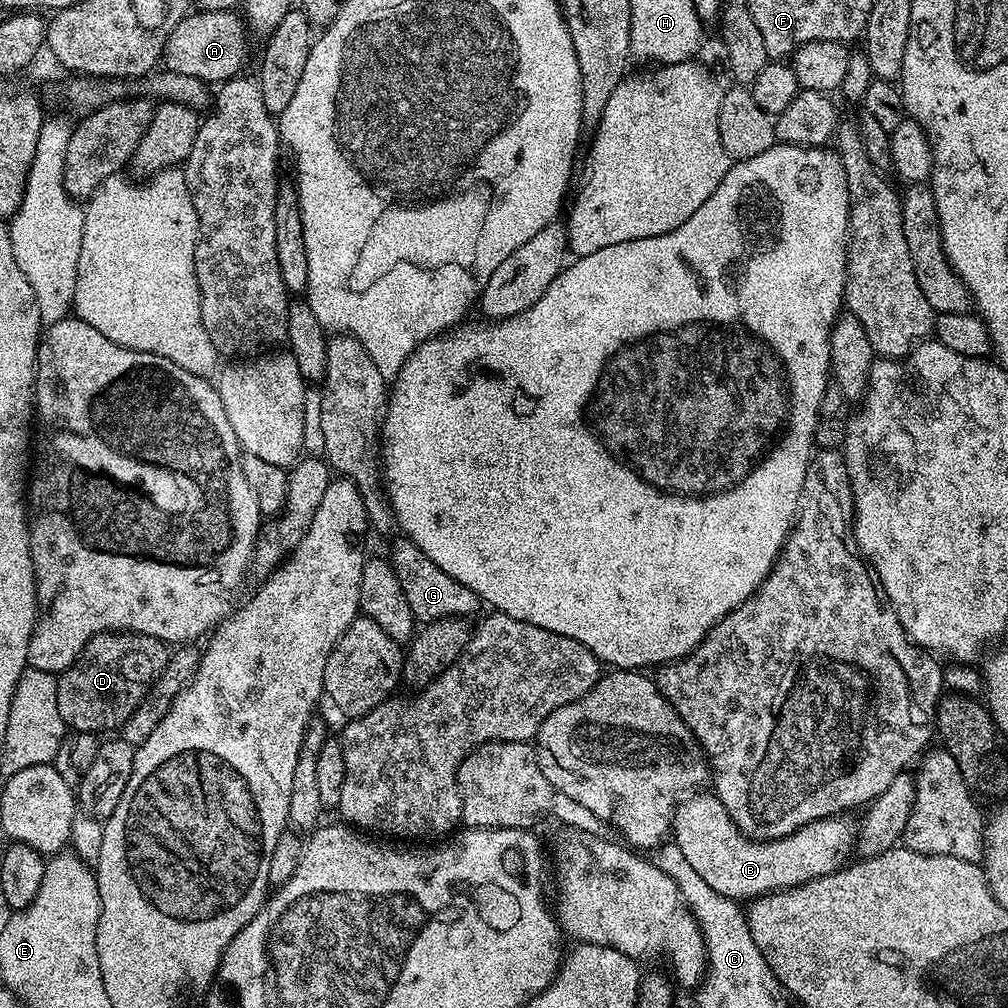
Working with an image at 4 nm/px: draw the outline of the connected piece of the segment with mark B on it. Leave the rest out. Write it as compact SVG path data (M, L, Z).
M700 790L677 803L676 812L672 815L670 836L678 849L682 850L683 857L690 862L692 869L695 869L711 889L737 902L751 902L757 896L778 892L781 888L797 888L799 884L817 880L819 876L829 876L831 872L839 872L845 867L849 859L847 856L854 852L854 824L853 821L851 824L844 819L848 818L843 815L827 816L777 840L751 840L742 834L739 826L730 818L726 806L722 806L715 794Z

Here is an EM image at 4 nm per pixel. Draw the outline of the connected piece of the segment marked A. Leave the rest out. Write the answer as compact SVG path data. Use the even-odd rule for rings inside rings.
M193 10L174 26L174 34L164 47L163 67L174 74L203 80L209 86L219 86L241 75L240 67L248 60L248 36L245 21L235 11Z

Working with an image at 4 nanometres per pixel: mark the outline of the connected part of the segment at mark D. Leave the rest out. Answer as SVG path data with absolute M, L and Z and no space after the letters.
M135 632L90 638L79 658L59 673L58 714L62 714L65 725L73 733L104 734L107 728L119 729L148 695L156 677L164 673L169 659L169 645L158 638L138 636Z

